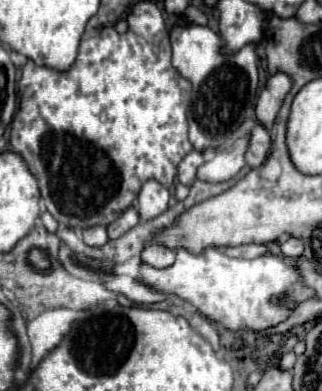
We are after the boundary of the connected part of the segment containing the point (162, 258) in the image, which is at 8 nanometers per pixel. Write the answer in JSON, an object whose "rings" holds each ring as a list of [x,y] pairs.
{"rings":[[[150,244],[142,250],[142,260],[154,268],[166,268],[170,264],[174,264],[174,250],[162,246],[162,244]]]}

